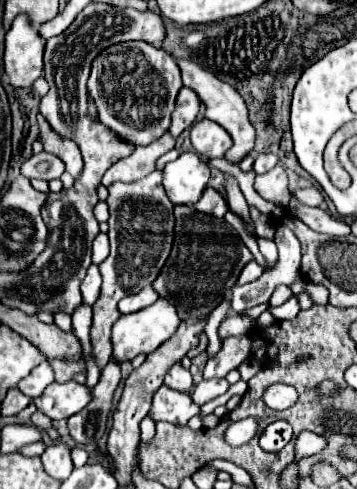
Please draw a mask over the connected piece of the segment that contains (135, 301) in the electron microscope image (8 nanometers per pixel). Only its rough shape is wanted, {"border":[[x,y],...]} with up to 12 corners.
{"border":[[153,287],[119,301],[121,315],[153,305],[159,295]]}

